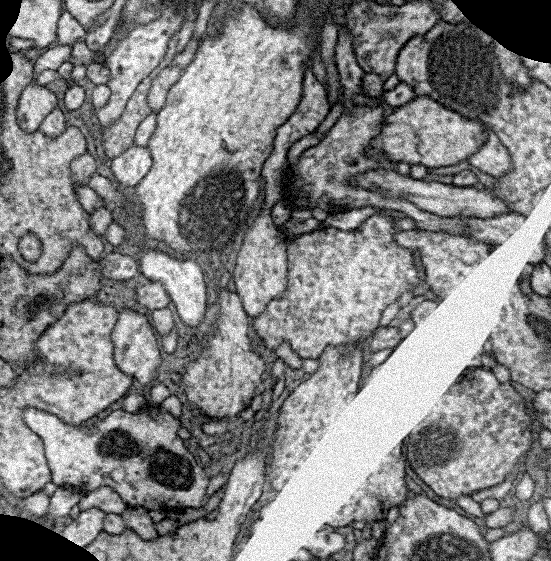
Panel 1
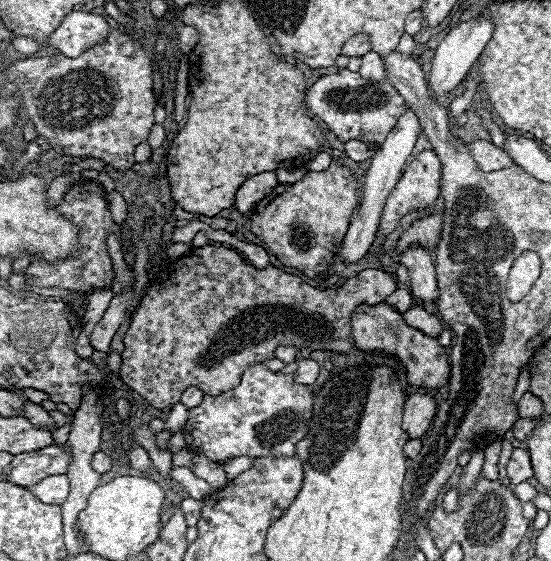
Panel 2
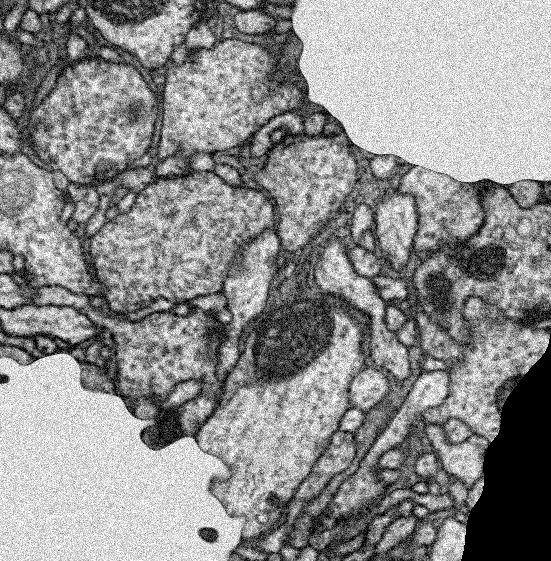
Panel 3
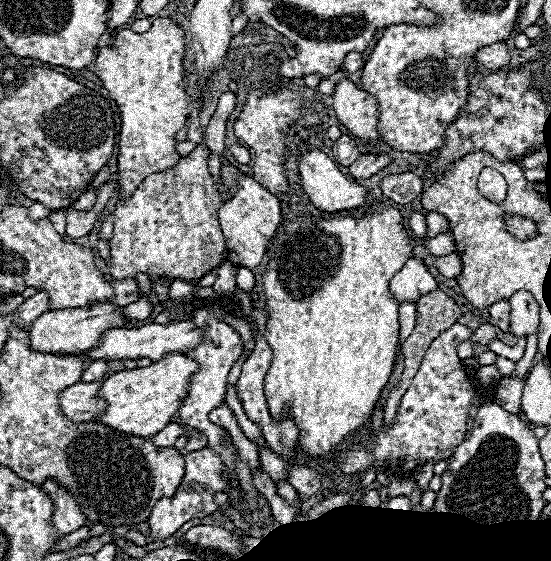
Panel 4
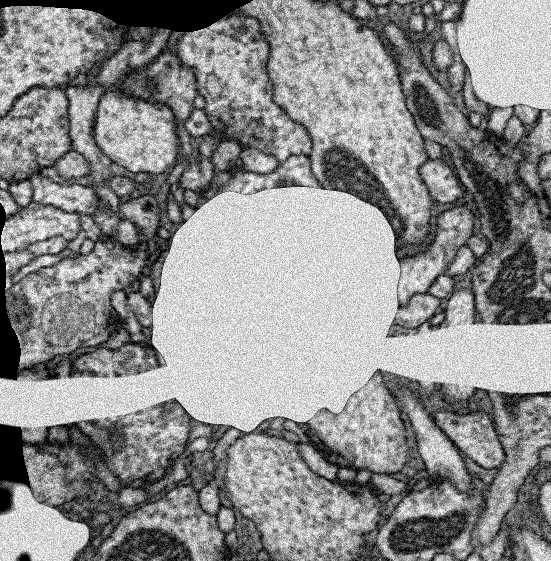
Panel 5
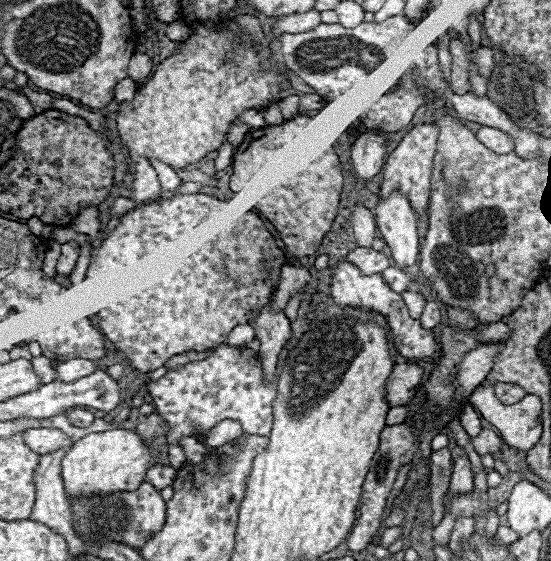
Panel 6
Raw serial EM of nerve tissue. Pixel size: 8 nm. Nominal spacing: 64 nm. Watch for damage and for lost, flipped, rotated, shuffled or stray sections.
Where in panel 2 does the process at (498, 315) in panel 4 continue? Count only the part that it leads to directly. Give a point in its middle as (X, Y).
(529, 406)

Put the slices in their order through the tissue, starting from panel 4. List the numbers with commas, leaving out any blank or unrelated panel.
4, 1, 3, 6, 5, 2

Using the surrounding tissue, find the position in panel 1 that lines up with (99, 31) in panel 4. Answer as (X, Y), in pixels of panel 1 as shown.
(393, 530)

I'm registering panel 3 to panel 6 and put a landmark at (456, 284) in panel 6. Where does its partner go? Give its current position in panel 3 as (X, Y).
(438, 309)

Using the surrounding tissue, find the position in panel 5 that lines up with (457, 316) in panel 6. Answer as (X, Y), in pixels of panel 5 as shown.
(505, 243)

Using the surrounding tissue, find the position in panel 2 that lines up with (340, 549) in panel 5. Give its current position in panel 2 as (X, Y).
(269, 103)

